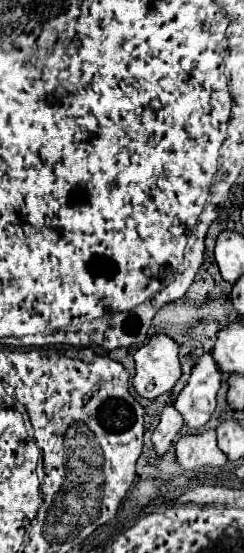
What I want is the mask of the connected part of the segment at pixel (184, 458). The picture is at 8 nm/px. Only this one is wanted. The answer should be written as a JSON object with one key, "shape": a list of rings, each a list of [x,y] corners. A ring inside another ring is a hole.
{"shape":[[[204,429],[178,439],[176,461],[184,471],[196,471],[200,467],[224,467],[226,455],[218,451],[214,431]]]}

